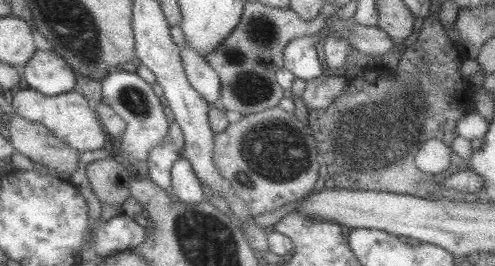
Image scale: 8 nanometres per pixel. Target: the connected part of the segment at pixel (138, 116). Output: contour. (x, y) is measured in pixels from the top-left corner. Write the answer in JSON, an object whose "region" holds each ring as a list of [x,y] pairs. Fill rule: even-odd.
{"region":[[[119,70],[107,75],[101,82],[103,103],[115,110],[127,124],[123,138],[115,143],[117,158],[121,159],[137,177],[135,161],[146,161],[149,151],[163,143],[169,133],[169,113],[164,107],[164,100],[153,92],[153,86],[142,79],[138,73]]]}

